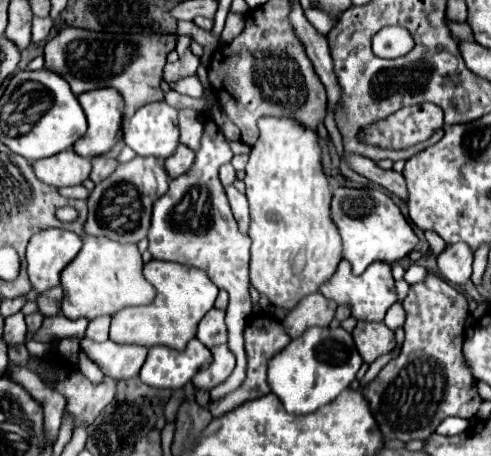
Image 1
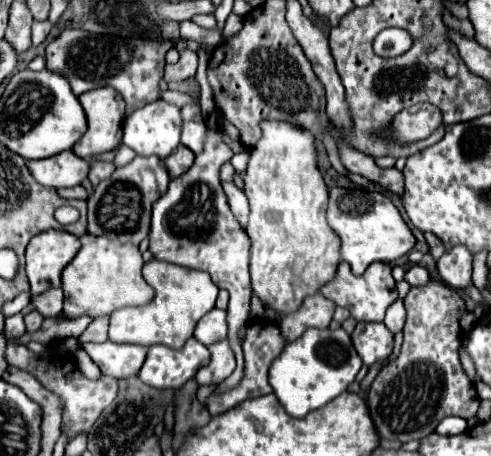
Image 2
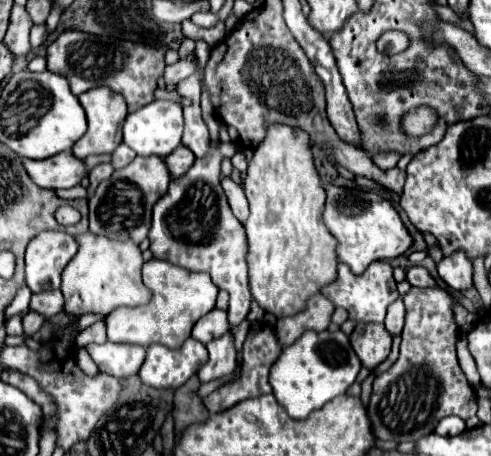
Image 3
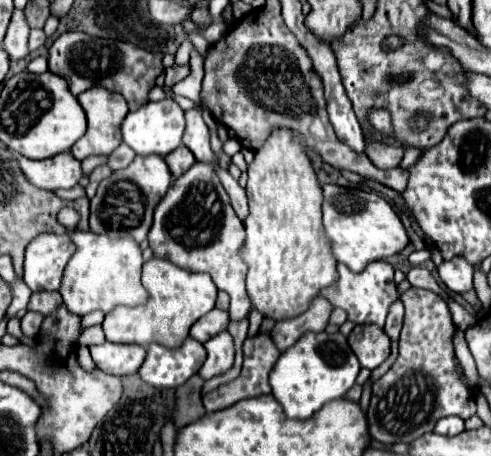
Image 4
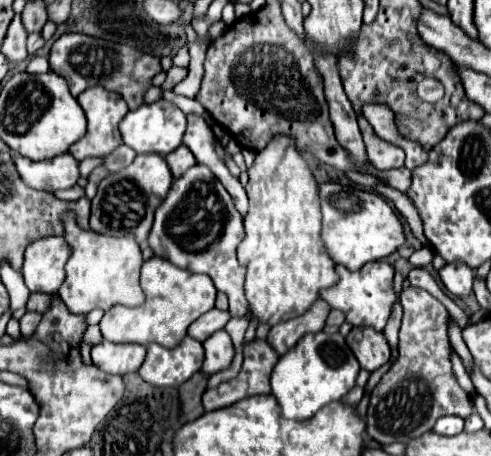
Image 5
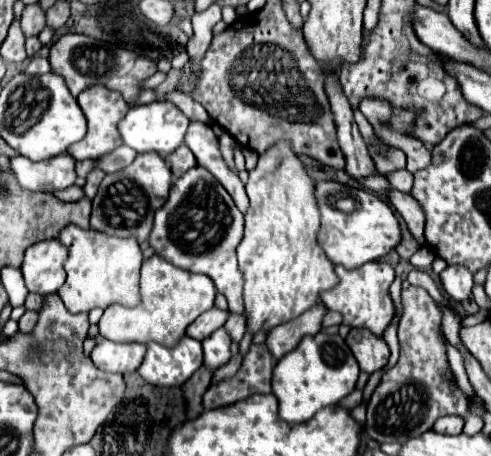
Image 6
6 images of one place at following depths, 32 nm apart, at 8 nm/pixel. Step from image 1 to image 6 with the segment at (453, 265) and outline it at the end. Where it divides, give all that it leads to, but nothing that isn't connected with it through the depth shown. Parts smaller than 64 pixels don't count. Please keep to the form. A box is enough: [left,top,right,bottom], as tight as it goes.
[440,266,474,302]

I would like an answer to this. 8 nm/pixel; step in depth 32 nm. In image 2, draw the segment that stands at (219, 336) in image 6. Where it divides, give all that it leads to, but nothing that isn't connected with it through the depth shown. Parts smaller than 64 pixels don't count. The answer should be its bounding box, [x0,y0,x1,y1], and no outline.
[196,338,236,384]

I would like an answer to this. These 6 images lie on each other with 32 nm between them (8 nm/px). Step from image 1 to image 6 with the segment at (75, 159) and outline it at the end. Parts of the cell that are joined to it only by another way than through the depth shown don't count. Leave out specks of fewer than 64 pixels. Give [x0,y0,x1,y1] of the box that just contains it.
[10,154,76,192]

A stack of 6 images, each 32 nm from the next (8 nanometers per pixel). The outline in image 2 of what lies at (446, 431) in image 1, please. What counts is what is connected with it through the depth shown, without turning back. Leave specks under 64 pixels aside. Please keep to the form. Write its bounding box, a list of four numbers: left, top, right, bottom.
[436,416,468,436]

